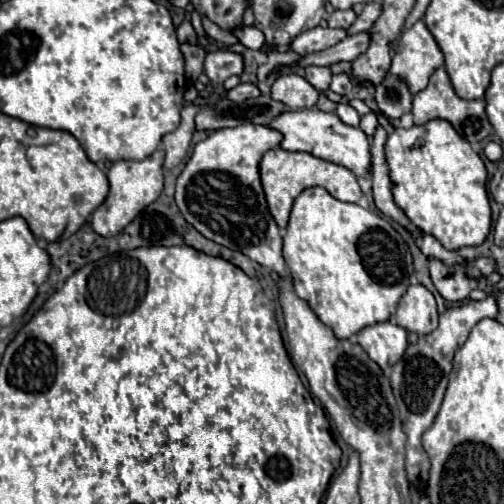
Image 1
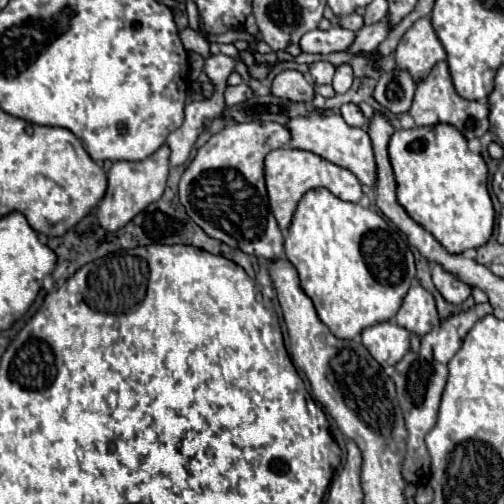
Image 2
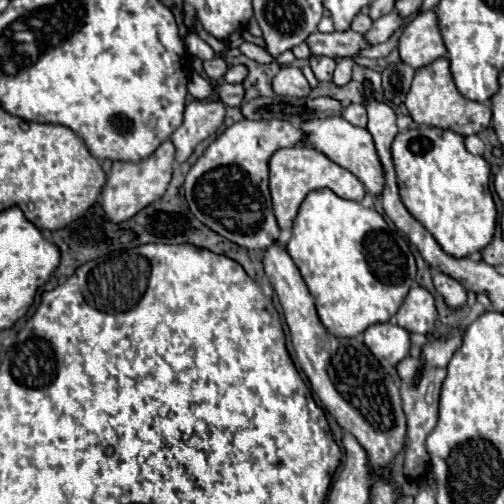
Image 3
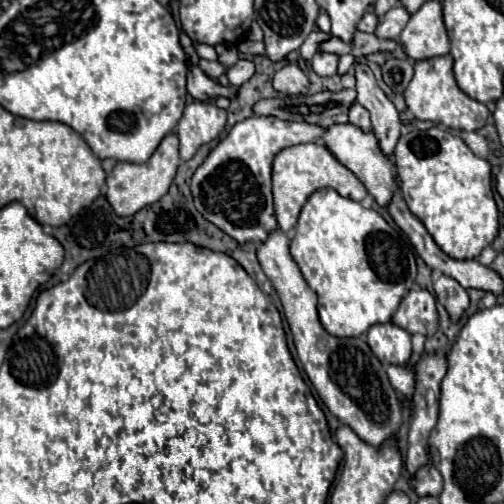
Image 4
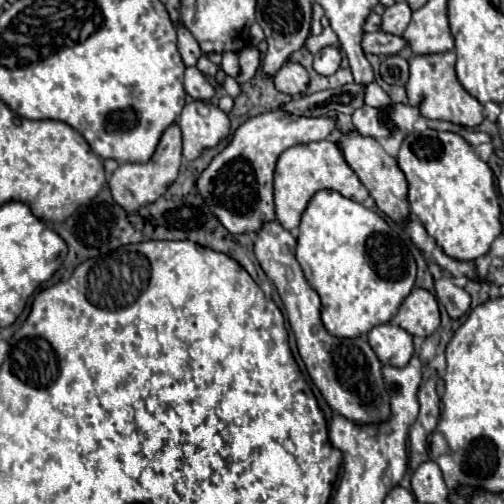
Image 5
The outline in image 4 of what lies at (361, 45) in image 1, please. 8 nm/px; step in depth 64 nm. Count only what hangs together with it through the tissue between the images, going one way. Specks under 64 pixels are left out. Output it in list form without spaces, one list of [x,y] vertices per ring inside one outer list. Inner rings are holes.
[[[404,6],[390,8],[384,16],[380,16],[376,34],[378,34],[378,36],[384,36],[384,38],[398,40],[400,32],[402,32],[404,26],[408,24],[408,20],[410,20],[410,14],[408,14],[408,10],[406,10]]]

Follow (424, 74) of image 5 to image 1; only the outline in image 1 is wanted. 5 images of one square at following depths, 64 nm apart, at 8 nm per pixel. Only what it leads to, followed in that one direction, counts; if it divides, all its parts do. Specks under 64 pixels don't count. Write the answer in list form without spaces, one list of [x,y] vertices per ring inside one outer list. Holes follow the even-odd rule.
[[[440,66],[430,76],[428,86],[424,90],[420,90],[418,94],[414,94],[412,116],[414,116],[414,124],[426,124],[426,122],[430,122],[434,118],[448,120],[456,128],[456,132],[460,136],[464,136],[468,142],[480,142],[480,140],[484,140],[492,132],[492,126],[490,126],[490,122],[486,118],[486,112],[484,112],[484,106],[486,106],[486,102],[482,98],[478,98],[478,100],[464,100],[464,98],[456,96],[444,66]]]

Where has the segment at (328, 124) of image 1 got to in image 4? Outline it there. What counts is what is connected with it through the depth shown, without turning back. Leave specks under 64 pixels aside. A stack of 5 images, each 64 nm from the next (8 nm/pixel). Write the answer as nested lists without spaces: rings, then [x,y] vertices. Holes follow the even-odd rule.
[[[332,124],[332,126],[326,126],[322,142],[346,168],[350,168],[356,174],[356,178],[366,186],[366,190],[374,196],[374,200],[382,208],[386,208],[390,204],[390,200],[398,188],[396,170],[394,170],[394,164],[390,164],[388,156],[382,152],[378,138],[372,132],[360,132],[360,128],[356,128],[352,124]]]

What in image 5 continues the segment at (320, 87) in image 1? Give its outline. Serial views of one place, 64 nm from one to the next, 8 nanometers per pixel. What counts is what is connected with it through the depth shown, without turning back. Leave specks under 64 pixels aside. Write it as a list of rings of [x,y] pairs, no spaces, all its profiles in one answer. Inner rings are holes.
[[[332,44],[322,48],[314,56],[314,70],[322,76],[330,76],[340,68],[340,62],[342,62],[342,48],[340,44]]]

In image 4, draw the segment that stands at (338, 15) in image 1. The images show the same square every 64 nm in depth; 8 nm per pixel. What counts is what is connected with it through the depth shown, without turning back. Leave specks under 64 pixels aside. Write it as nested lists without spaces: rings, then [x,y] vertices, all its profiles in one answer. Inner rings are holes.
[[[368,12],[368,14],[362,16],[362,20],[358,24],[358,30],[362,30],[362,32],[374,32],[376,24],[378,24],[378,16],[372,14],[372,12]]]

